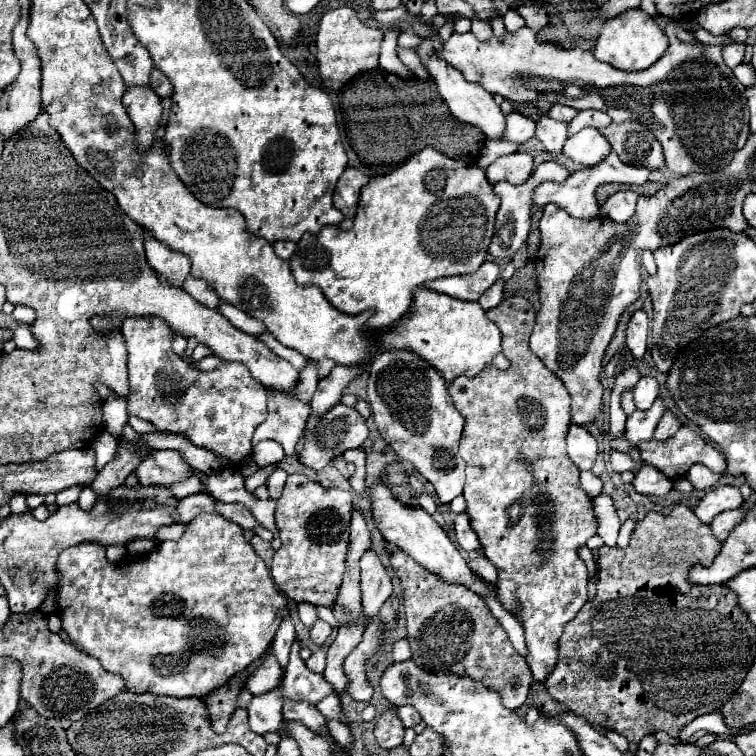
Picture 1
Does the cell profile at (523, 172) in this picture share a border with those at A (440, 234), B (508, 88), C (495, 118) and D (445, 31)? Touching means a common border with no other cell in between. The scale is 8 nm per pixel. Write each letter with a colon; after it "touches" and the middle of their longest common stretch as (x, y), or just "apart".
A: touches (487, 178)
B: apart
C: apart
D: apart

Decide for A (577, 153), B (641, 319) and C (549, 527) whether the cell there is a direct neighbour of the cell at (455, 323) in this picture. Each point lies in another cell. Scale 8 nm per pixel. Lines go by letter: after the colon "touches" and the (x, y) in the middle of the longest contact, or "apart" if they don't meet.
A: apart
B: apart
C: touches (489, 364)

